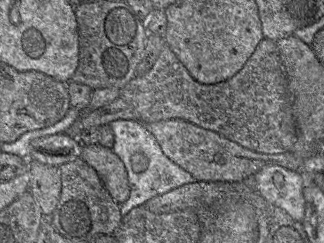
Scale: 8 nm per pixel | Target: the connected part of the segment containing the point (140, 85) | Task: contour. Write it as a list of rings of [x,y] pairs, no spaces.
[[[265,37],[240,71],[217,84],[196,81],[165,43],[152,68],[130,80],[121,89],[120,97],[135,108],[137,120],[143,124],[182,119],[215,131],[258,153],[291,152],[297,139],[288,82],[279,49],[276,41]]]

